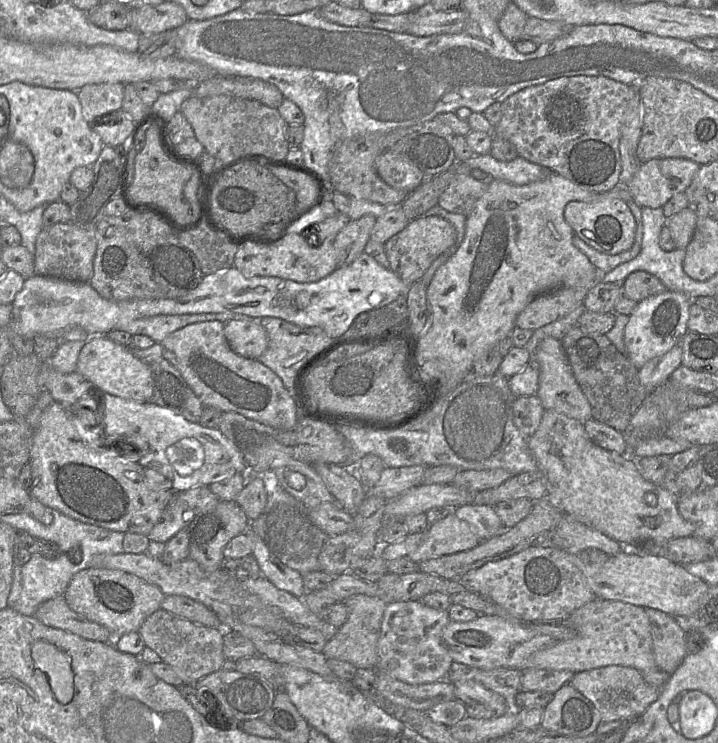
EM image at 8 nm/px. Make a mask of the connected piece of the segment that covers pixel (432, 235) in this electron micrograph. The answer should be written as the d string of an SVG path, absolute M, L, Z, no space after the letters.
M438 215L421 216L411 220L399 233L384 243L389 268L411 286L422 279L431 264L456 242L456 230L451 223Z

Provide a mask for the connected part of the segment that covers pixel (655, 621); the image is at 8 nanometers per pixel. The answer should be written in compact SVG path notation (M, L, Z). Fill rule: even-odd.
M644 609L649 621L657 670L670 675L686 656L684 631L675 618L655 609Z

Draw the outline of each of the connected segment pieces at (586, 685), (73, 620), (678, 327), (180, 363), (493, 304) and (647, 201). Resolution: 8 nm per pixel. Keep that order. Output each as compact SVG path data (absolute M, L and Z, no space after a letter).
M606 666L575 673L569 684L599 711L601 723L634 720L658 698L660 692L659 687L647 684L639 671L626 666Z
M64 597L43 602L33 616L46 626L70 632L84 639L101 643L112 640L112 634L107 628L74 612Z
M668 289L637 302L624 328L625 354L637 370L649 360L665 354L681 343L687 332L690 305L691 300L686 295Z
M205 321L187 325L171 334L162 342L163 358L169 361L182 375L188 386L204 407L213 407L221 412L234 412L247 419L263 423L278 430L290 430L302 415L294 395L287 391L282 380L257 359L244 358L229 346L224 335L224 324L220 321Z
M551 173L546 178L537 180L525 185L515 185L503 180L493 179L486 192L477 201L472 213L467 216L465 236L457 251L435 272L431 282L427 286L427 301L431 312L431 326L425 334L419 338L416 344L413 362L412 374L414 378L422 385L426 393L426 406L423 414L427 413L442 397L453 391L468 375L469 371L477 359L485 352L497 344L500 340L510 335L515 328L515 321L519 313L538 295L549 292L560 286L584 286L592 288L601 282L602 274L588 258L577 249L572 242L574 232L563 217L565 205L570 201L590 201L595 194L602 192L593 192L583 189L569 179L557 173Z
M655 158L642 163L626 184L641 208L661 208L673 195L685 192L701 165L682 158Z

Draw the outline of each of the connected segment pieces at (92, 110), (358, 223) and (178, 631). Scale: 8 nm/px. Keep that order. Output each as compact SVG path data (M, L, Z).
M122 83L87 84L77 91L83 113L90 123L96 118L122 108Z
M364 215L357 220L350 220L337 234L333 241L337 268L350 265L364 253L375 223L373 215Z
M162 609L152 613L138 630L145 646L153 650L162 663L171 666L180 675L184 685L194 685L222 669L226 661L223 655L224 632L221 628L207 628Z

